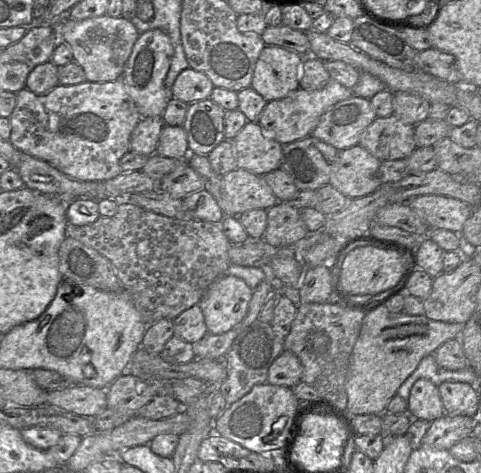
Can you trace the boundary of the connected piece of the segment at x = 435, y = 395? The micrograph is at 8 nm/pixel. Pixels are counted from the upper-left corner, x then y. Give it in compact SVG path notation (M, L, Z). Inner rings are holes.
M418 379L410 390L408 413L416 419L432 422L444 414L438 387L427 379Z

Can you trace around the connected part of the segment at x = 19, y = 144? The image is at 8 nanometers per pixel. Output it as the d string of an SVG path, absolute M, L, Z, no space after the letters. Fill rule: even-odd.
M121 78L108 82L57 85L45 95L36 95L28 88L23 88L16 96L16 106L9 117L10 142L16 149L44 160L80 181L107 181L122 174L120 160L130 151L130 136L141 114Z

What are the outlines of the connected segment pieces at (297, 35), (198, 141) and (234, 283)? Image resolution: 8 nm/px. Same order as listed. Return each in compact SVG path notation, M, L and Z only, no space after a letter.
M284 24L268 25L260 36L266 45L280 46L295 51L301 56L312 56L305 31L292 29Z
M211 99L188 103L183 128L190 153L208 155L224 140L225 110Z
M225 273L208 287L199 305L209 334L222 334L242 322L253 289L244 280Z

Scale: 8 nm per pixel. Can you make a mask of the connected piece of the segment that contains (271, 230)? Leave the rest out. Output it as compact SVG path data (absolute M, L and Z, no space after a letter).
M278 201L267 210L267 226L262 239L272 246L290 246L308 234L299 210Z

